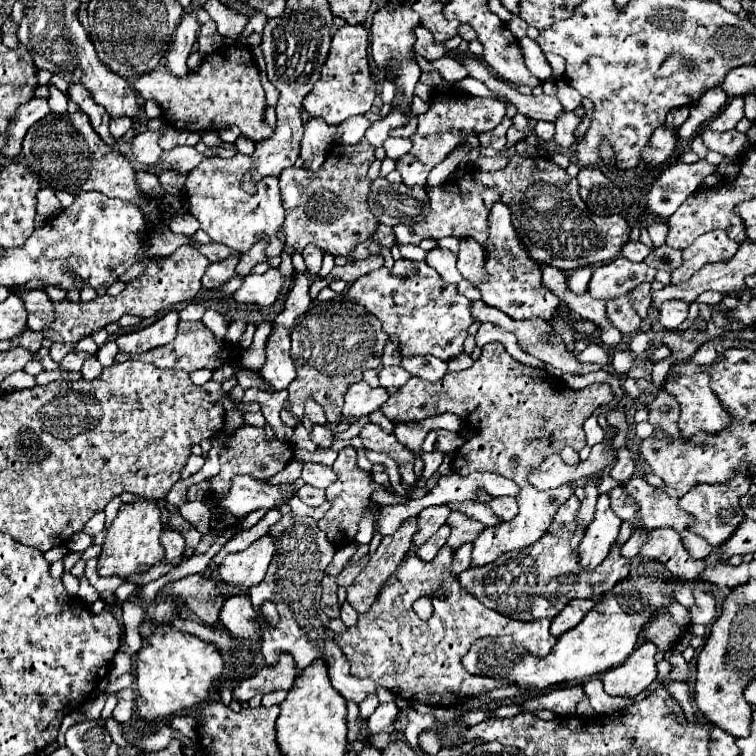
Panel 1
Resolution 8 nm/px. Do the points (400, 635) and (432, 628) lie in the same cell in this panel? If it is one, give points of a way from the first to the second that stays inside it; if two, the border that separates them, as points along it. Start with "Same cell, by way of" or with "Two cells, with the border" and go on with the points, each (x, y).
Same cell, by way of (420, 640)

